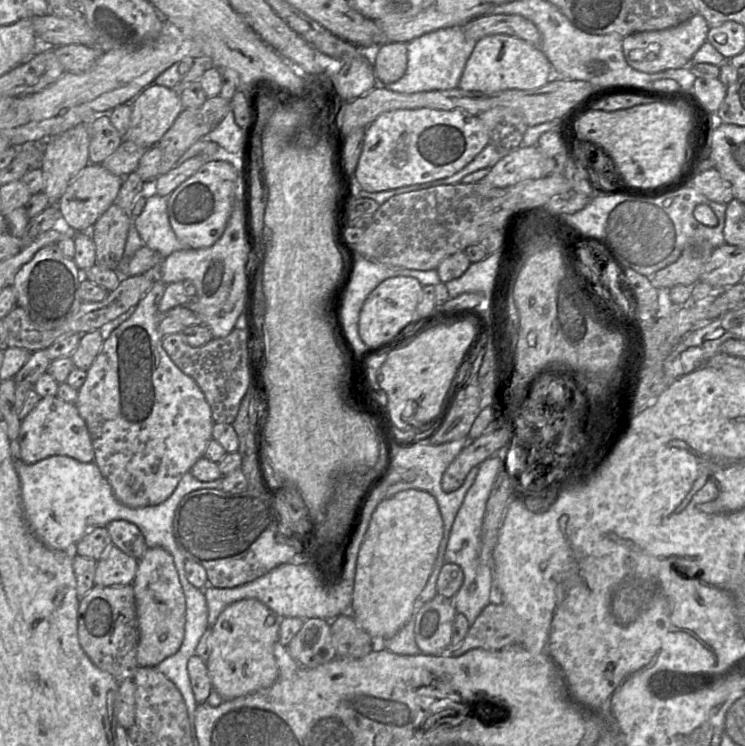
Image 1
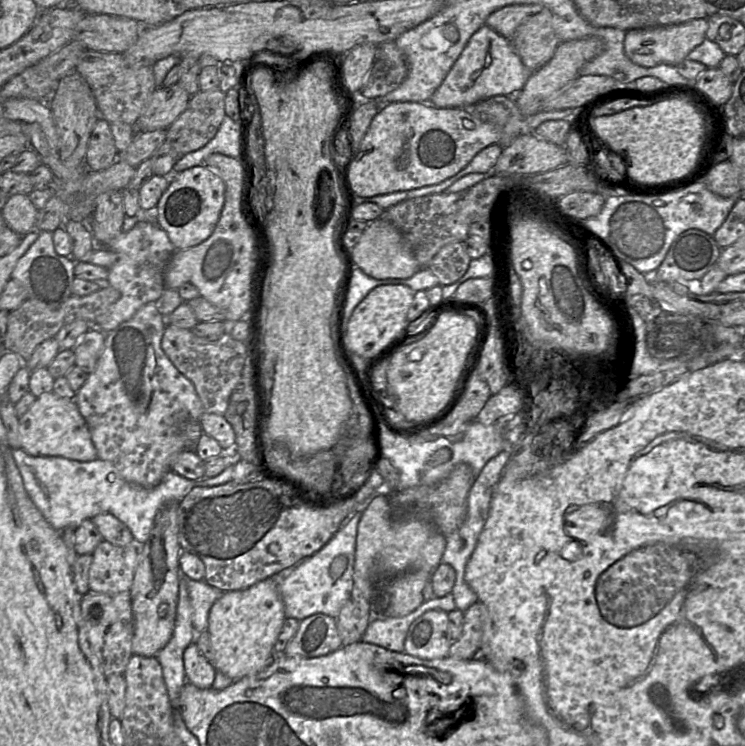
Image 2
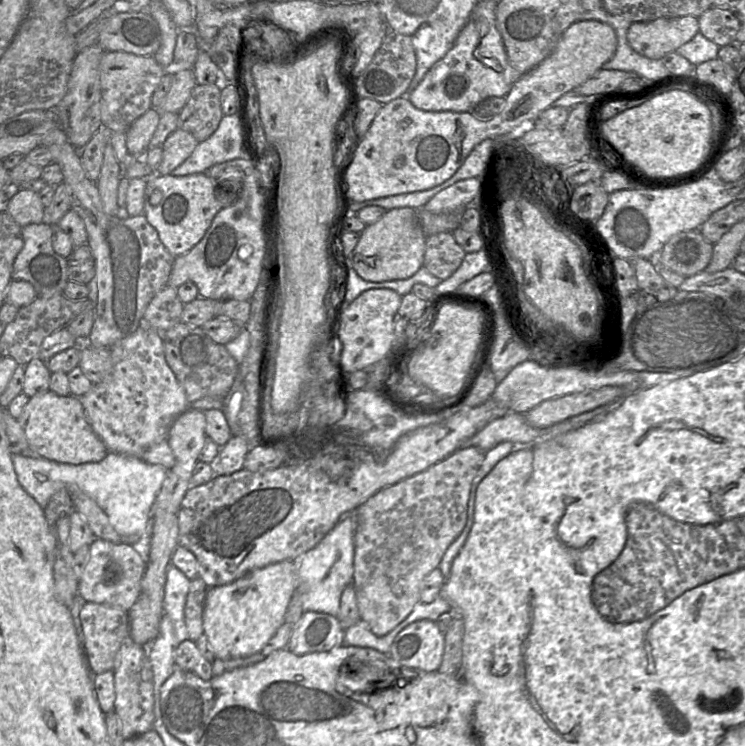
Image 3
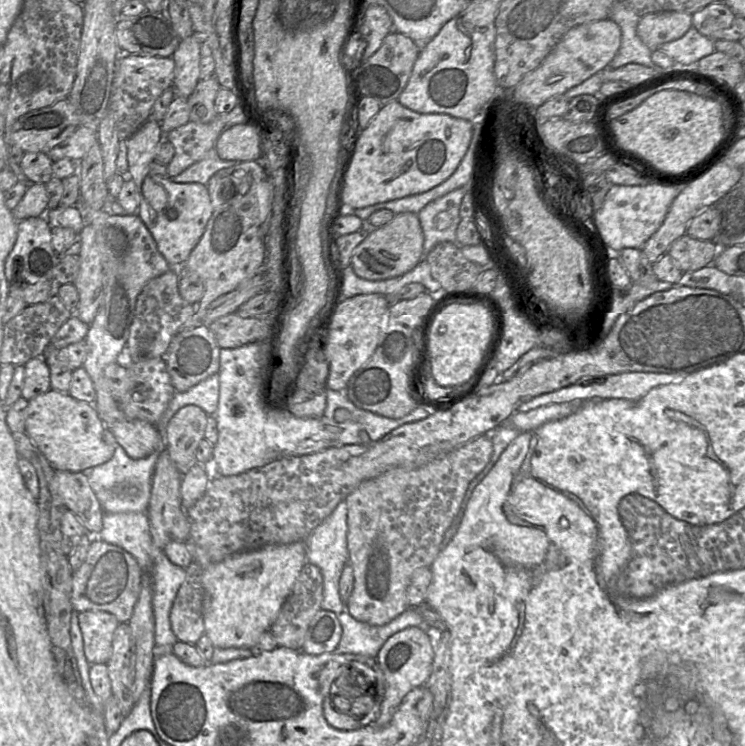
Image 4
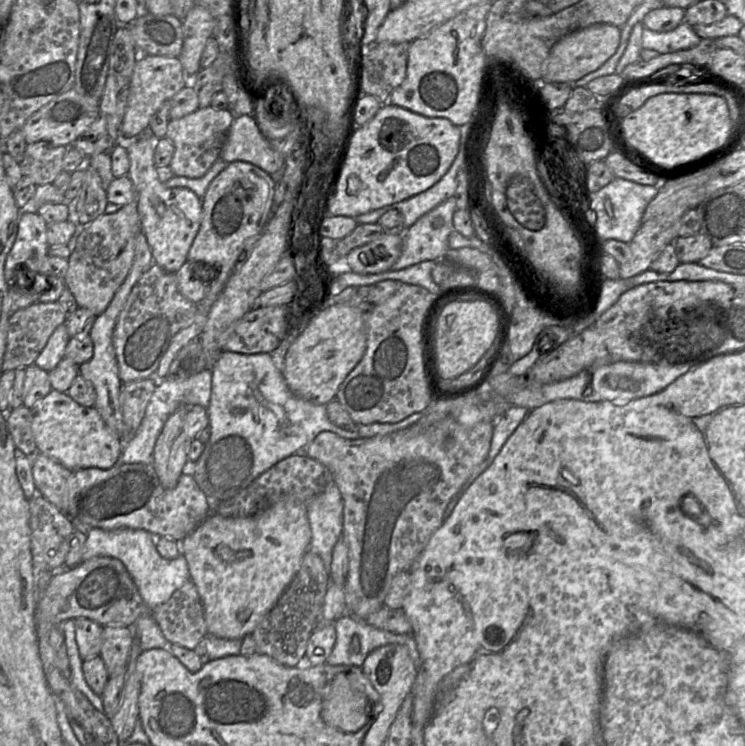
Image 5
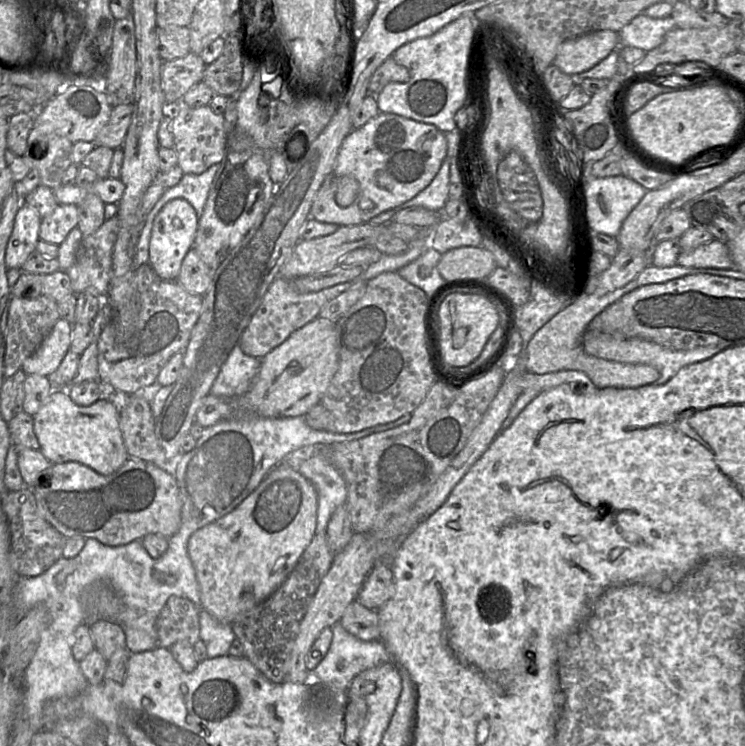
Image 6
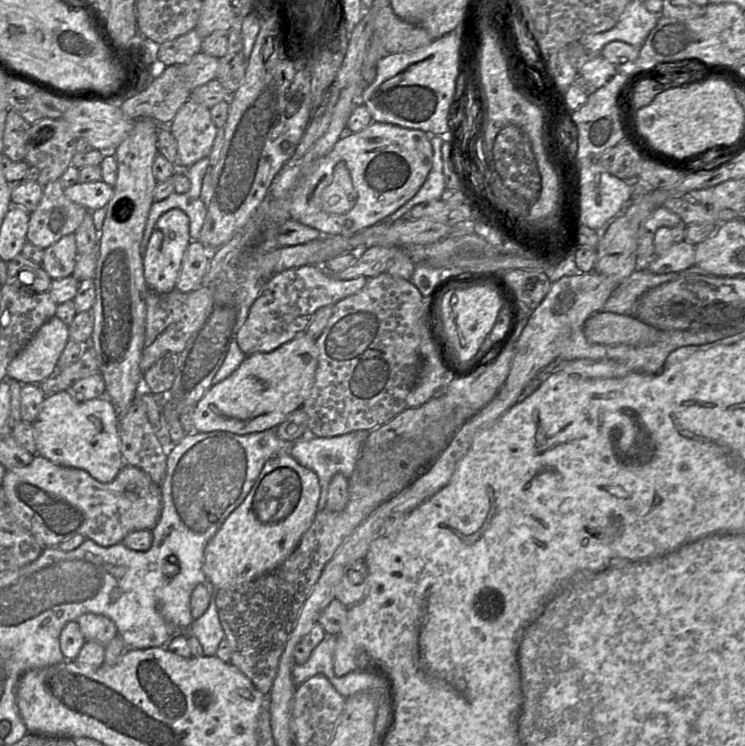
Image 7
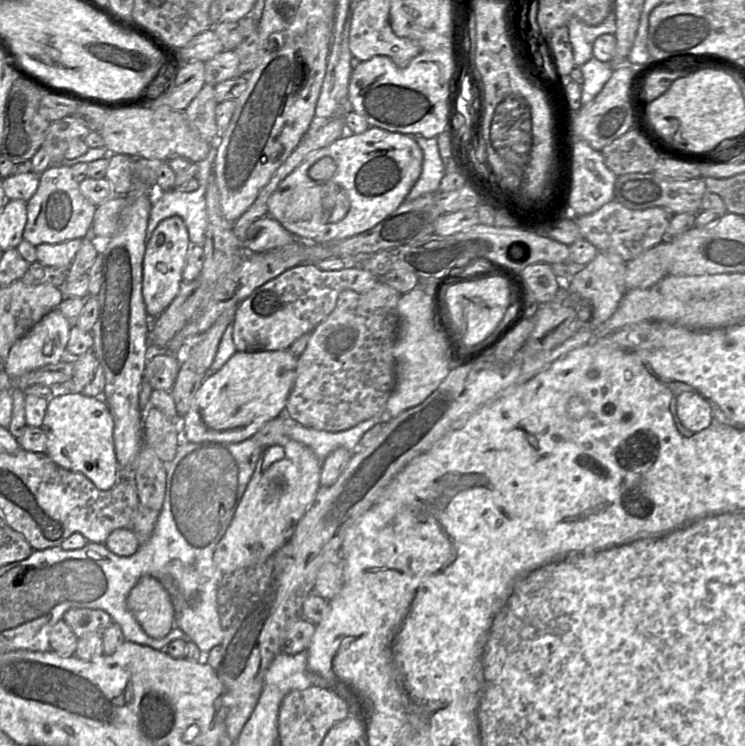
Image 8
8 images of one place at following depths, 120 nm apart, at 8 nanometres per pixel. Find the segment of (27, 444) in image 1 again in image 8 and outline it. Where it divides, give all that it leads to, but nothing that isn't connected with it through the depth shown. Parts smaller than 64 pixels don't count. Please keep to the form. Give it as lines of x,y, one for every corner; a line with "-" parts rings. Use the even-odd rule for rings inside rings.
68,393
48,400
41,426
47,436
46,454
66,470
80,472
100,490
111,489
119,480
114,445
114,419
103,397

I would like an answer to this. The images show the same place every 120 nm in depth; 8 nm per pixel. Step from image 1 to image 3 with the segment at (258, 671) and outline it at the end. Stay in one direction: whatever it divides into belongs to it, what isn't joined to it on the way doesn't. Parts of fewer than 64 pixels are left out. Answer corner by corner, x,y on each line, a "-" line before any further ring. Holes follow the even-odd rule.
288,560
257,569
230,584
209,588
203,629
215,659
243,658
260,652
285,622
285,613
297,585
297,561

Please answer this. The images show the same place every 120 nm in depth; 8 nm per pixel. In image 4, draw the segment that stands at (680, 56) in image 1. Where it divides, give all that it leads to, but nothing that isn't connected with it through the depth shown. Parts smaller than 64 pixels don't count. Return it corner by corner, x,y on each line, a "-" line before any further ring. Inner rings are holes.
666,11
642,16
637,34
651,50
681,38
692,27
692,14

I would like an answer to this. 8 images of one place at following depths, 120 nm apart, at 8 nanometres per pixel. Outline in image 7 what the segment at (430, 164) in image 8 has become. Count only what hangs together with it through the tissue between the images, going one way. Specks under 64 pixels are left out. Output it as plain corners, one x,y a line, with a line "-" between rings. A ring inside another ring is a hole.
439,135
432,136
431,145
433,148
432,168
418,192
408,202
402,205
397,211
392,213
383,221
396,221
405,216
414,206
430,201
441,199
443,191
446,189
443,174
442,159
442,138

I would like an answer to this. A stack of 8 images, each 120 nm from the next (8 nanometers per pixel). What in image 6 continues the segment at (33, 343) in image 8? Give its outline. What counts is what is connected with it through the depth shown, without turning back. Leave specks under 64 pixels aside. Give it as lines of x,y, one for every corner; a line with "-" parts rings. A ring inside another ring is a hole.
59,318
36,352
23,362
21,369
27,375
49,377
58,369
70,350
71,341
72,324

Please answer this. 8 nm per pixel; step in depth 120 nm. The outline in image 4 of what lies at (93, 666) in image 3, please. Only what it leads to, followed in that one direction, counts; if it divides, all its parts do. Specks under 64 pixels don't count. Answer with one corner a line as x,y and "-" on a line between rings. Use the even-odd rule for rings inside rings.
83,611
78,614
78,621
87,662
107,664
112,654
113,635
120,624
117,618
104,611

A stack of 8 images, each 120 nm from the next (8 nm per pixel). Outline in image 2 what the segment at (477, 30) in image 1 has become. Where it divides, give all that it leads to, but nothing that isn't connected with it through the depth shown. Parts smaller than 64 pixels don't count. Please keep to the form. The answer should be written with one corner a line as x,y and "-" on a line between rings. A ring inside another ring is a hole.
512,4
497,9
485,20
485,24
502,35
519,55
529,71
545,65
555,53
560,40
552,26
550,11
540,4

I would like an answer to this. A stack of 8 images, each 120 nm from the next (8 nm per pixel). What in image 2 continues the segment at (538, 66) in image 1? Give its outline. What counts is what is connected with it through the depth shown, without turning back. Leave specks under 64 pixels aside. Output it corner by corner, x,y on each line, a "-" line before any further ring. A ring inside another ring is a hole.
484,24
471,36
429,103
437,108
462,108
496,95
514,96
524,87
532,72
523,65
510,43

